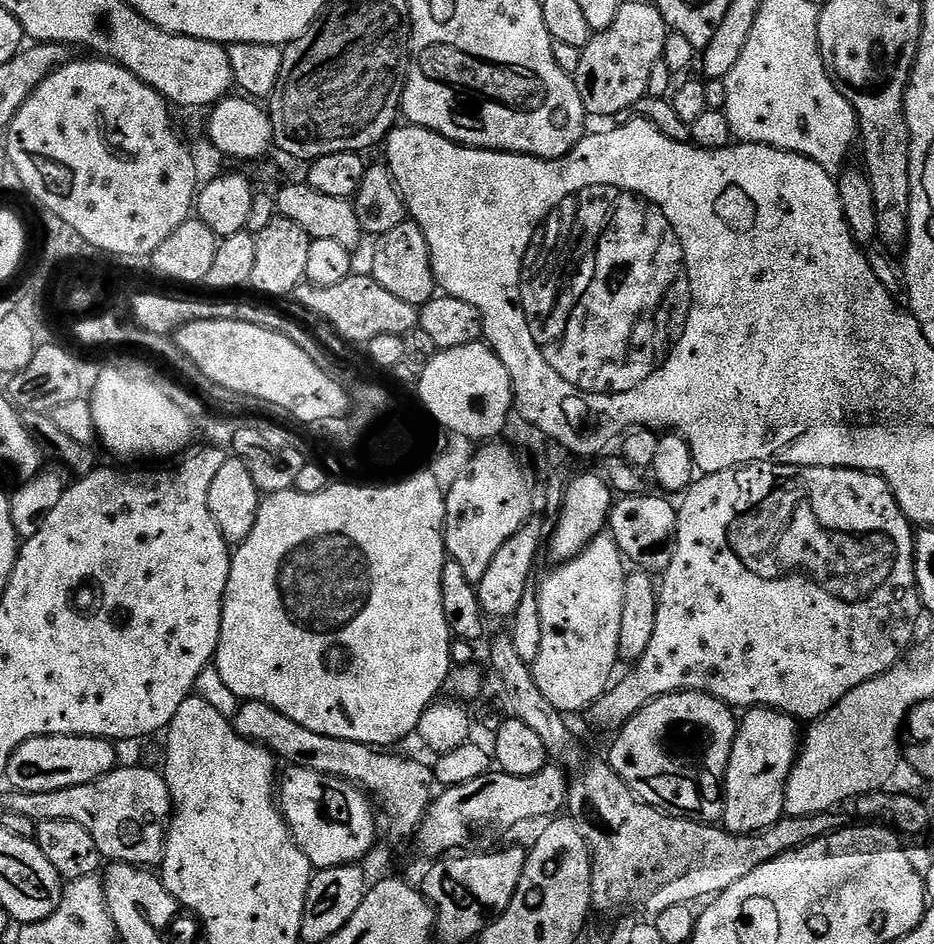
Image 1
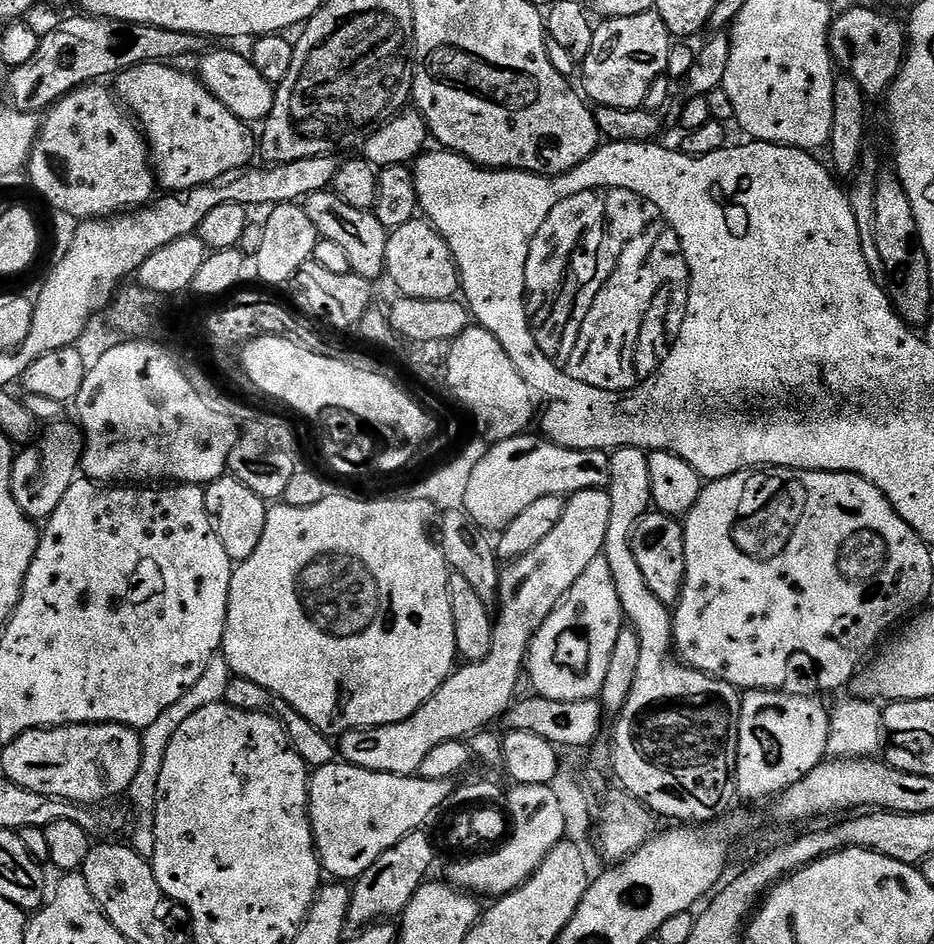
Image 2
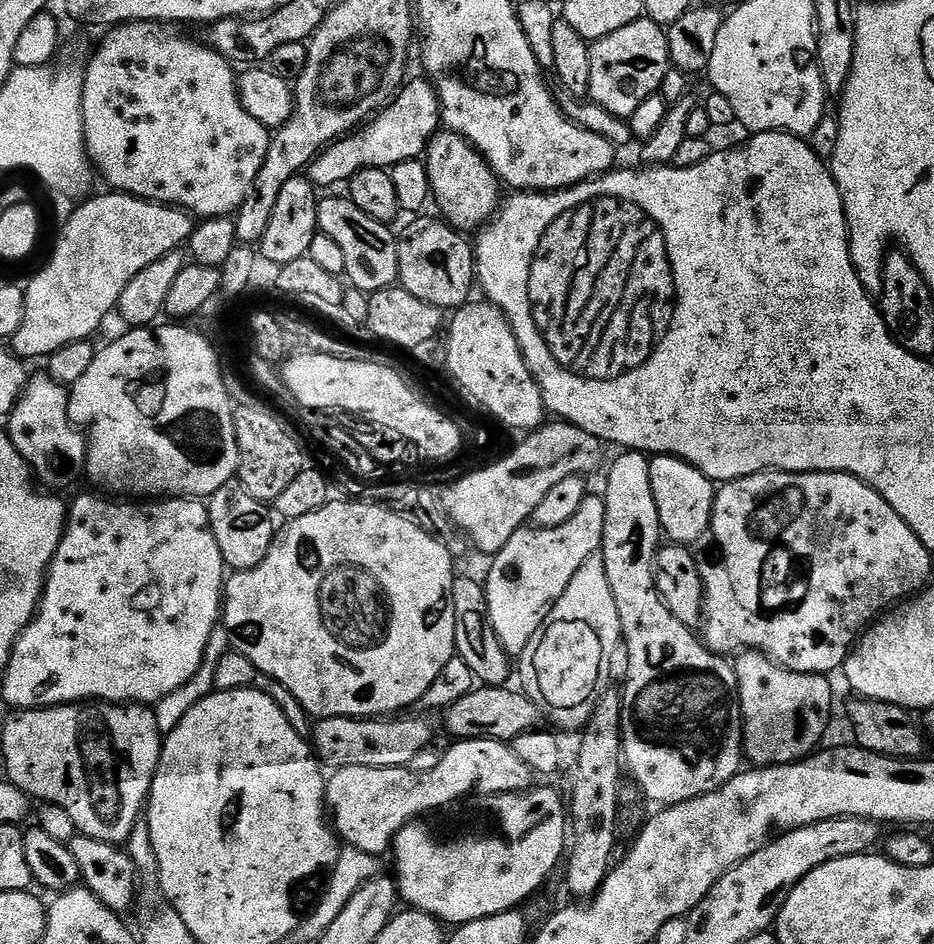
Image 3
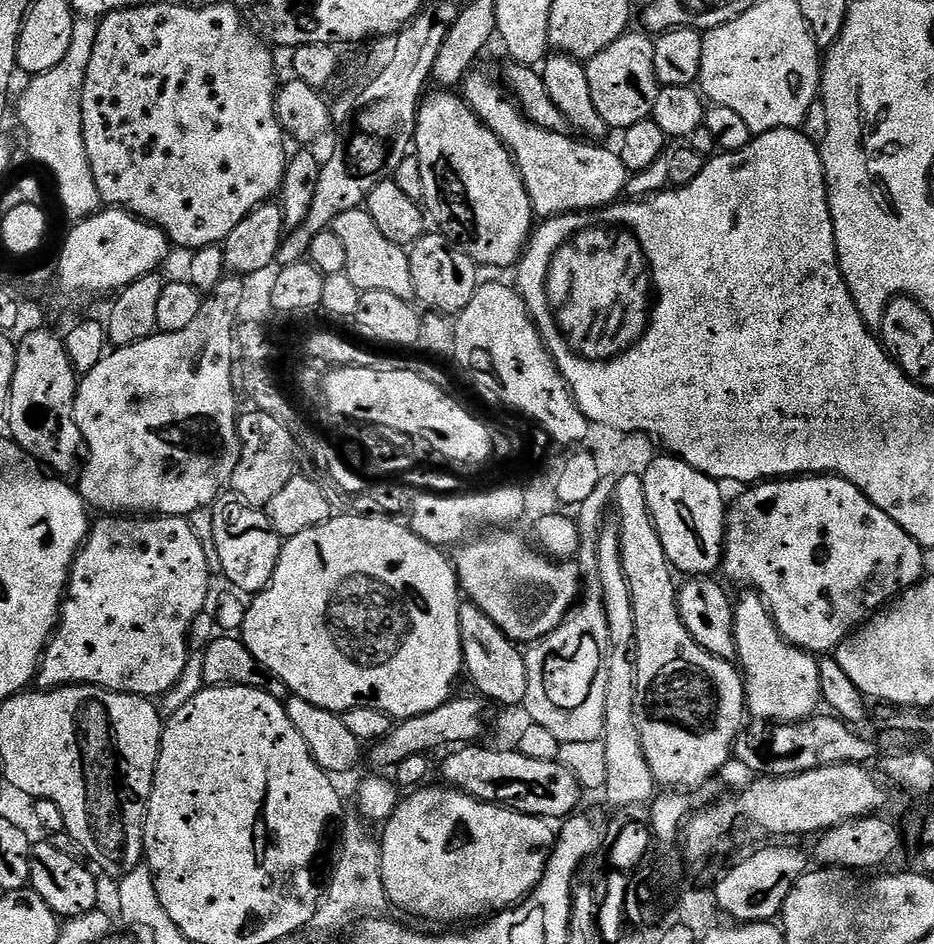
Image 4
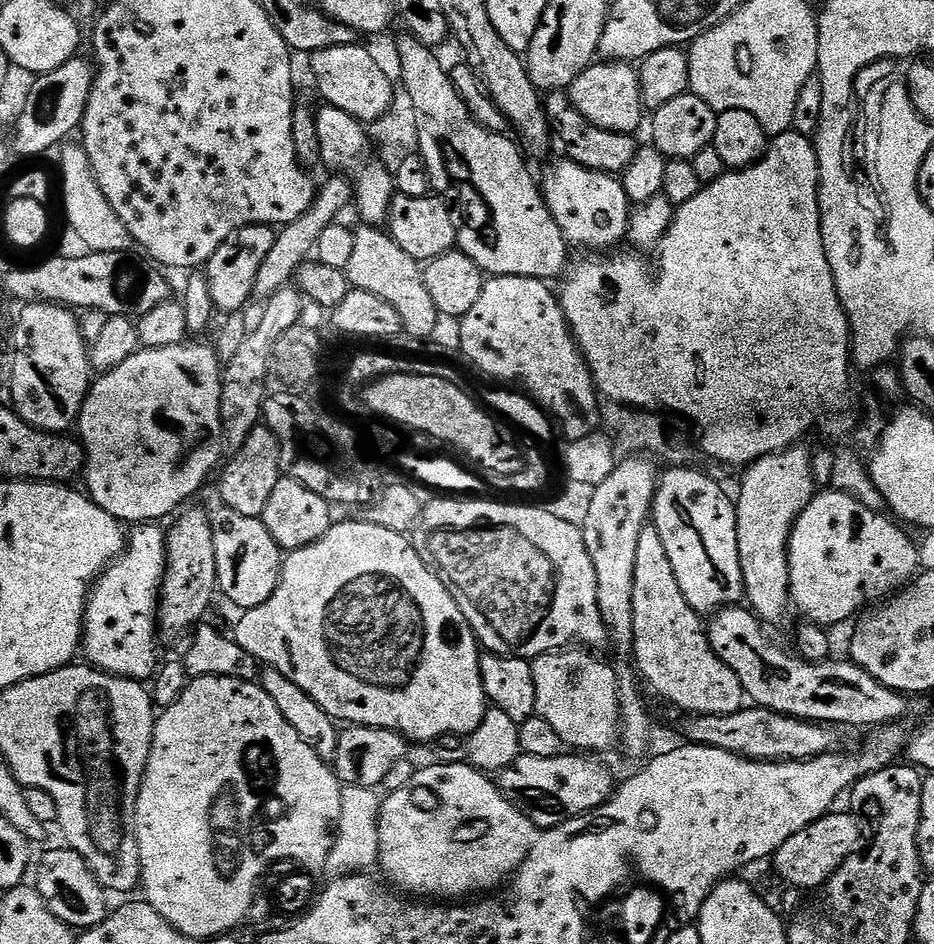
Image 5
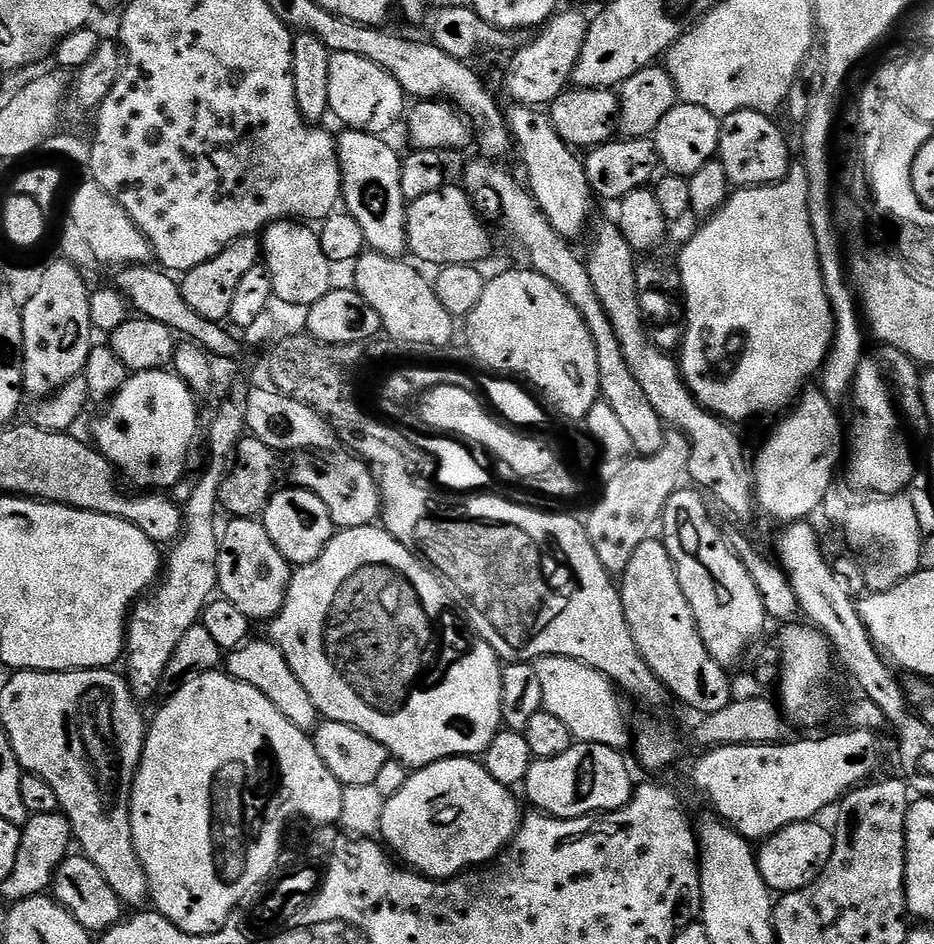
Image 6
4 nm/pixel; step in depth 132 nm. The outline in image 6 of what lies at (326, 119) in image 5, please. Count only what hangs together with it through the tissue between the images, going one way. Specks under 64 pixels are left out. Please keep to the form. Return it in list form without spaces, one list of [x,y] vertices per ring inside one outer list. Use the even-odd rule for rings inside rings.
[[[355,130],[341,133],[336,141],[336,153],[344,176],[343,207],[362,226],[364,243],[371,251],[403,257],[408,252],[408,204],[402,194],[401,153],[392,149],[383,135]]]

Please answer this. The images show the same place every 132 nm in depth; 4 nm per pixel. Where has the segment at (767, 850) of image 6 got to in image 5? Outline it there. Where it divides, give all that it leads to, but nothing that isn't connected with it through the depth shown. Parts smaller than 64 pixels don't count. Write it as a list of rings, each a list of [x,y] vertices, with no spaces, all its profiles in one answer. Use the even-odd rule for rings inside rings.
[[[833,810],[820,820],[815,820],[810,826],[806,826],[806,830],[798,830],[798,834],[786,838],[786,842],[782,842],[782,846],[778,846],[774,857],[776,872],[792,888],[816,888],[815,890],[820,890],[827,885],[828,879],[842,866],[842,862],[846,862],[846,858],[850,858],[850,854],[857,851],[861,844],[862,825],[859,819],[851,811]]]

